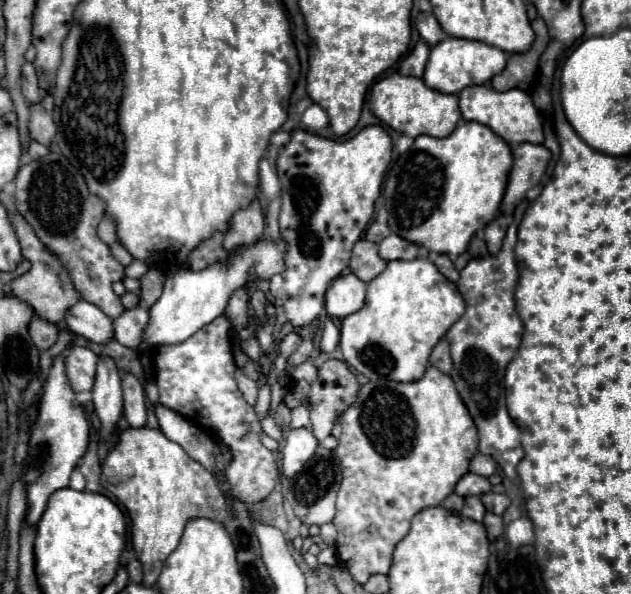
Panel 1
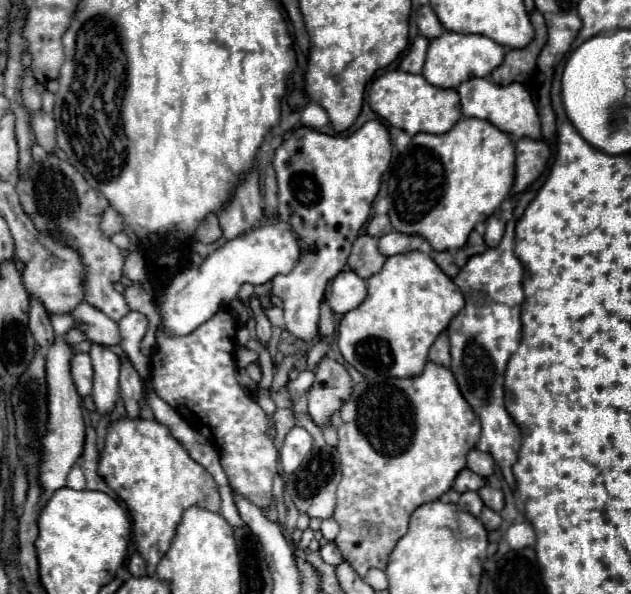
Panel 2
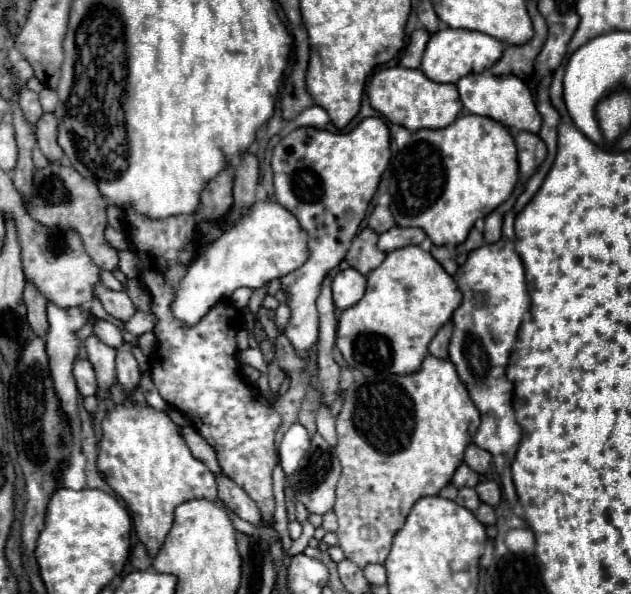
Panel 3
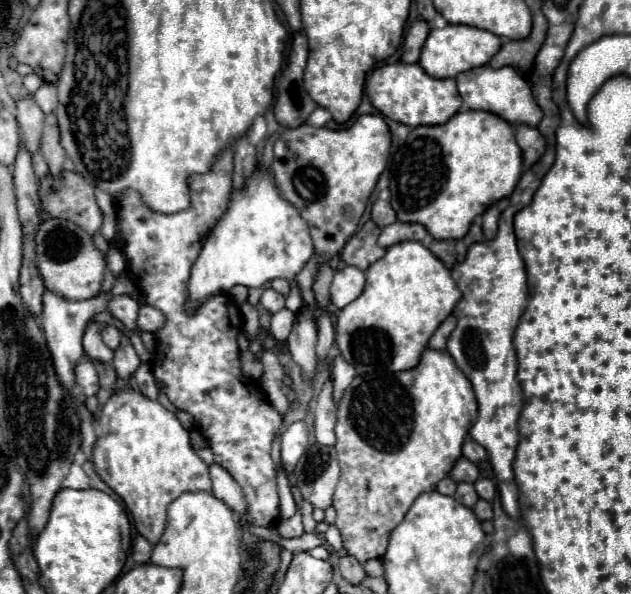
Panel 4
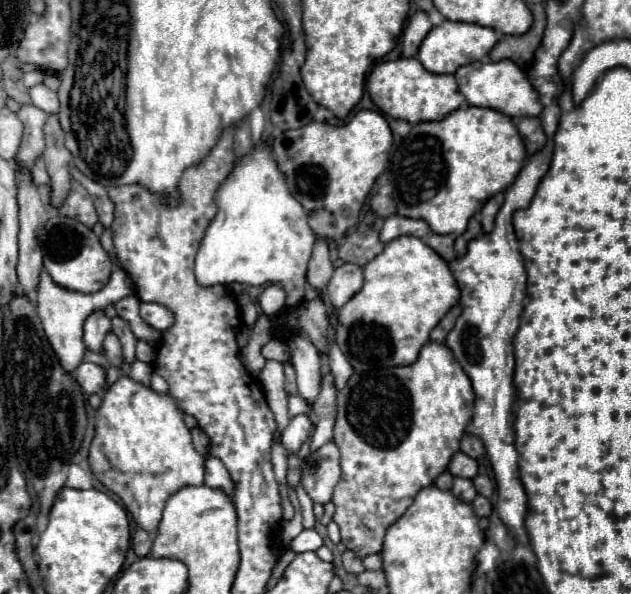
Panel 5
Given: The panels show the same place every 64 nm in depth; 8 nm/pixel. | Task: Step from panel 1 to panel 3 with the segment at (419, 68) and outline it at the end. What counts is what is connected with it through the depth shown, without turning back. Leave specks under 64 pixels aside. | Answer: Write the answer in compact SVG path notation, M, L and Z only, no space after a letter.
M422 28L414 30L410 34L410 40L404 48L404 54L400 58L400 64L404 68L420 68L420 62L422 62L422 54L424 54L424 48L426 48L426 42L428 42L430 34Z

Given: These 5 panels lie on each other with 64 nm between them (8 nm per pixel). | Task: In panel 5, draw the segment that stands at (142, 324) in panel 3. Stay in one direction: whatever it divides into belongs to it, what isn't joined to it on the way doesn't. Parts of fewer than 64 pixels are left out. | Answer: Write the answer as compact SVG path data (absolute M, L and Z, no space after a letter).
M142 304L140 316L144 318L144 322L154 326L156 330L168 330L168 326L172 326L174 322L172 312L166 306L158 306L158 304Z

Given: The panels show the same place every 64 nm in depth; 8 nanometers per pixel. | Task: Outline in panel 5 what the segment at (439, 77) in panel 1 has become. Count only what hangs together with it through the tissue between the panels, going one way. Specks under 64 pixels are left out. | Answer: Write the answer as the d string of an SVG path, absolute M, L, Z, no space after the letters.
M444 20L440 26L434 26L426 38L422 40L416 58L422 62L422 66L434 74L454 74L460 66L486 58L492 50L492 46L498 42L498 34L492 28L484 28L480 24L470 22L452 22Z

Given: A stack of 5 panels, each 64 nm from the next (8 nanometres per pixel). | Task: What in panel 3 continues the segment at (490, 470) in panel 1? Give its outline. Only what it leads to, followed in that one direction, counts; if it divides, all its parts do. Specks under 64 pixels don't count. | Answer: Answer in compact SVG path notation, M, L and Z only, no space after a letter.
M470 444L464 452L464 462L478 474L484 474L488 470L490 460L492 460L492 456L486 450L480 450L480 446L476 446L476 444Z

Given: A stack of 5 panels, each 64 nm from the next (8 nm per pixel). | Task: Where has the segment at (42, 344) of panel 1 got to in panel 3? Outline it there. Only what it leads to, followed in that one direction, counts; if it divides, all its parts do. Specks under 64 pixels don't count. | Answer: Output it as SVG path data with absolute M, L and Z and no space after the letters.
M26 280L26 286L24 286L24 304L28 308L28 324L30 328L38 334L38 336L44 336L46 330L48 330L48 320L46 320L46 298L44 294L32 284Z

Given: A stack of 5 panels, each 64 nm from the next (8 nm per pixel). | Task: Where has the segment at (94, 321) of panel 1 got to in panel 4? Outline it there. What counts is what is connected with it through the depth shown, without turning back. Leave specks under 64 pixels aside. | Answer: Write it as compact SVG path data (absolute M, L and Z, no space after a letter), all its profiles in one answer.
M106 326L106 330L102 332L102 338L110 350L116 350L116 346L120 346L120 332L114 326Z

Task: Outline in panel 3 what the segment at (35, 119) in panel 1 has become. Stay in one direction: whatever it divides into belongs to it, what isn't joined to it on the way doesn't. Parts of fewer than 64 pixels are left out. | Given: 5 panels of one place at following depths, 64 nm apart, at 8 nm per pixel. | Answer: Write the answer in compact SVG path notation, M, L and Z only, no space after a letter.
M44 114L38 124L36 124L36 140L38 148L50 162L60 162L64 152L60 150L56 142L56 116L54 114Z

